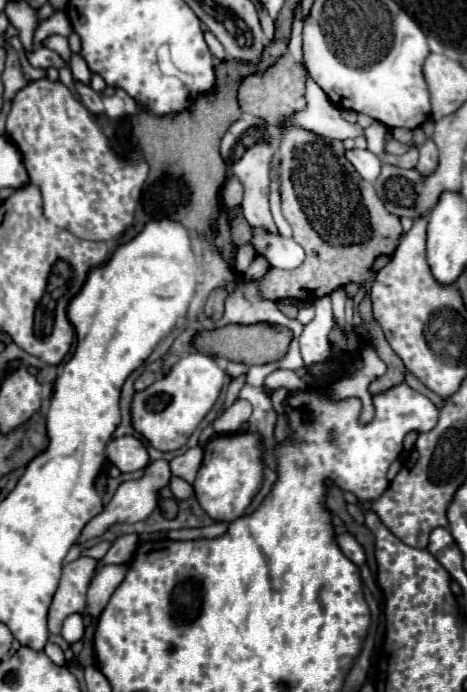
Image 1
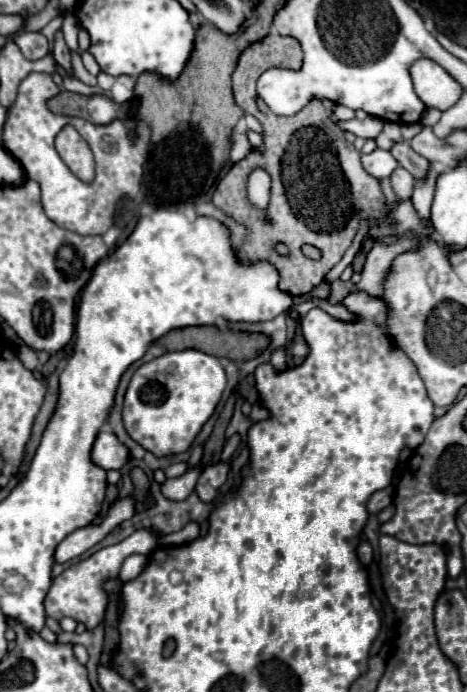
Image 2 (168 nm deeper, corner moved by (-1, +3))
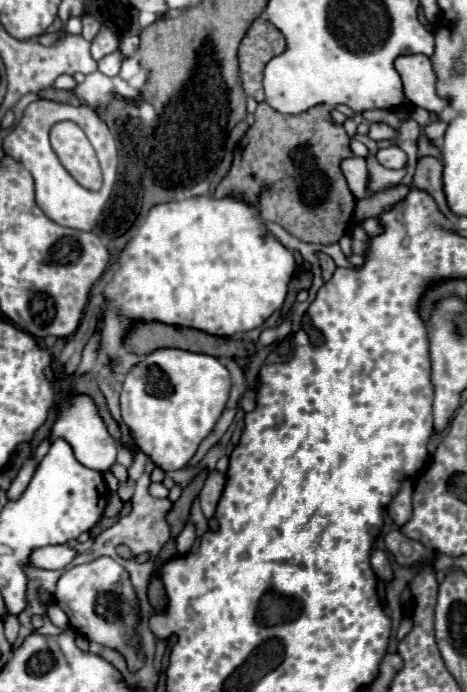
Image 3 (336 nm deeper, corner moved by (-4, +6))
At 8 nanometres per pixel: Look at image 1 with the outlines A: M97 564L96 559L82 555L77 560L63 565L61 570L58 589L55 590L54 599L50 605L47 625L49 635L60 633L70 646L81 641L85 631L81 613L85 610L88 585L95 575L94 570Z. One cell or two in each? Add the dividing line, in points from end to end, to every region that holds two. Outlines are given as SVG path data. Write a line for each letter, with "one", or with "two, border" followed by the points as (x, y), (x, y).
A: two, border (80, 613), (71, 613), (60, 623), (61, 633)

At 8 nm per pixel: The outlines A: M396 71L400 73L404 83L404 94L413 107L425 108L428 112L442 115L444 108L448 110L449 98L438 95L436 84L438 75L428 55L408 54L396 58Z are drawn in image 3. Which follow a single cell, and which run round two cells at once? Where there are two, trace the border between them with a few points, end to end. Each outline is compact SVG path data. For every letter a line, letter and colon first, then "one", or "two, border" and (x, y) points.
A: one

